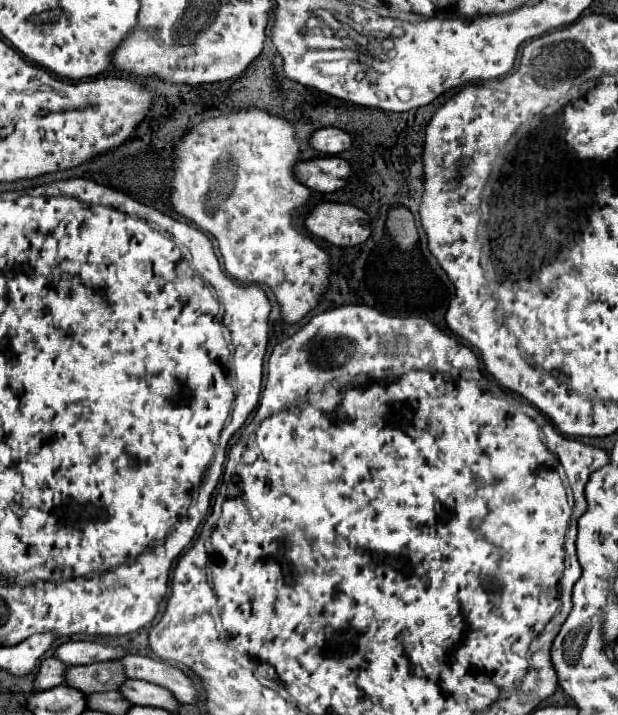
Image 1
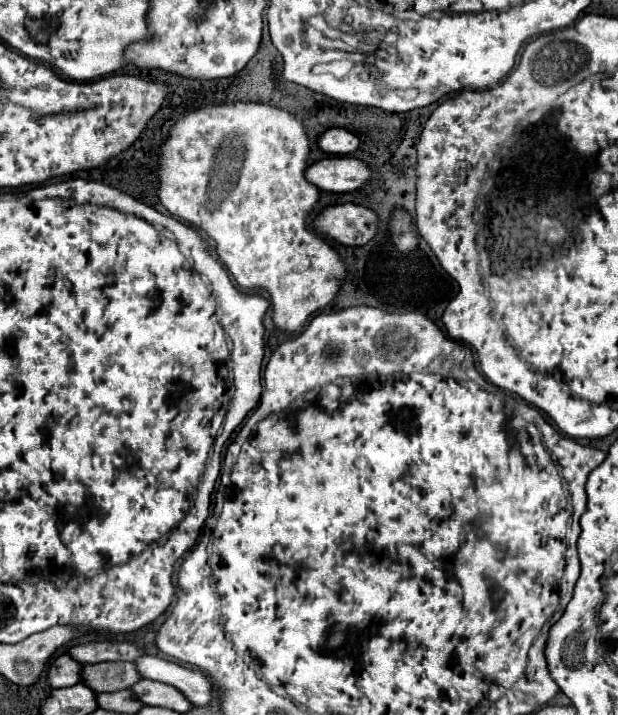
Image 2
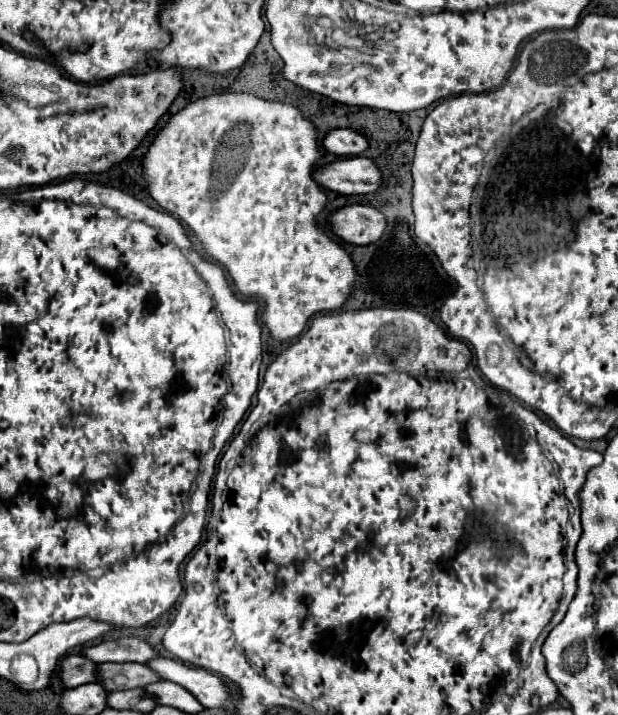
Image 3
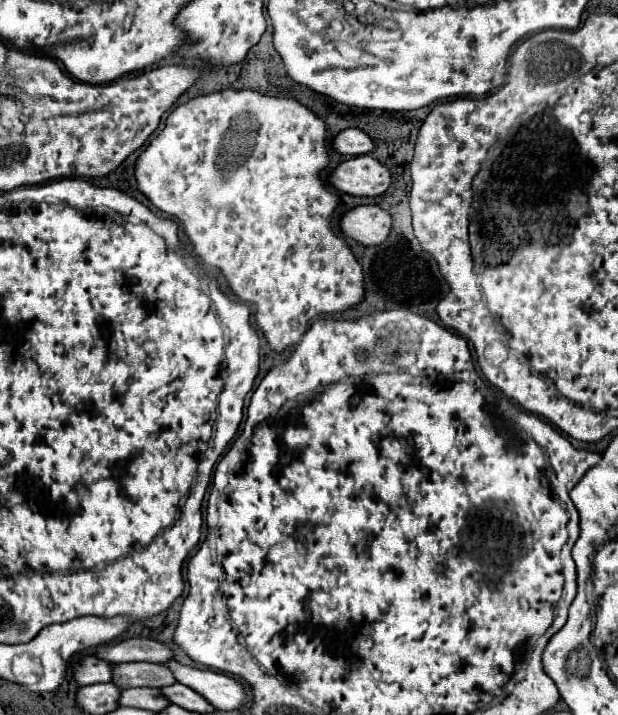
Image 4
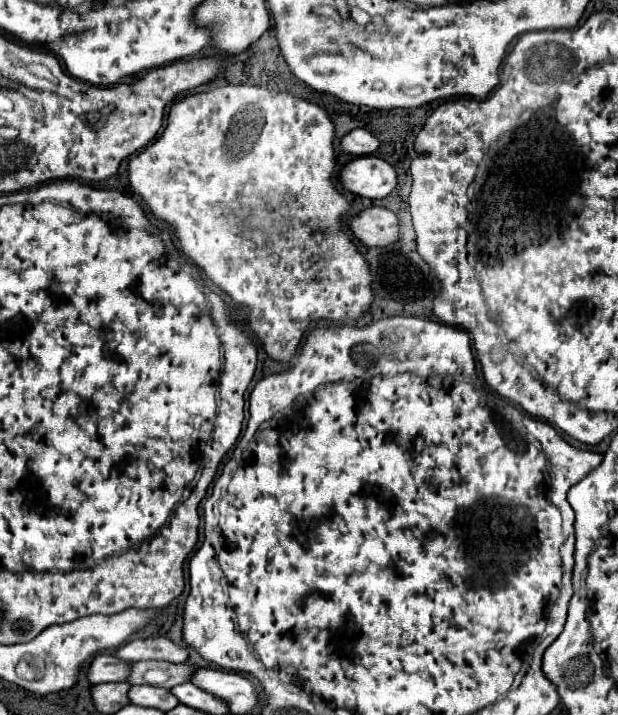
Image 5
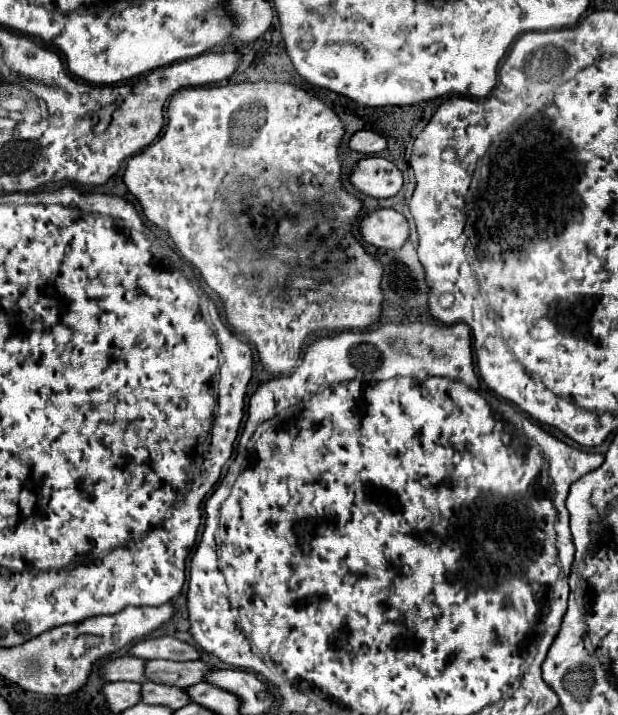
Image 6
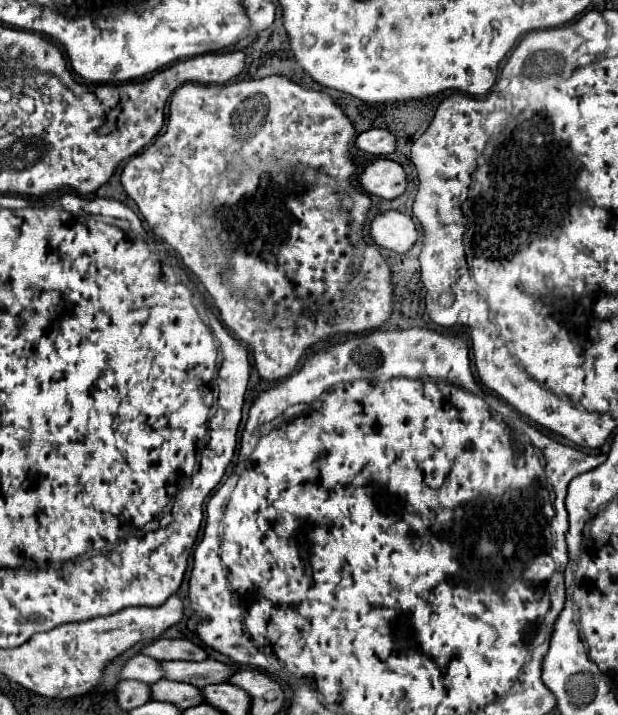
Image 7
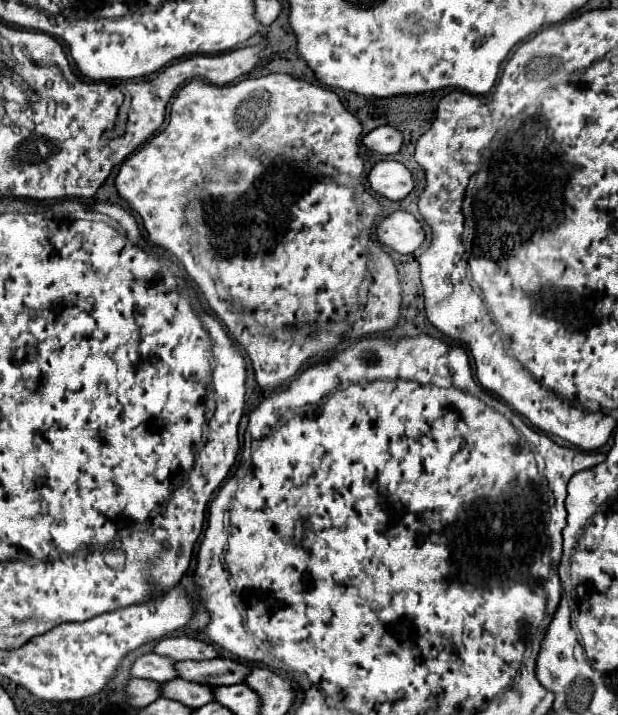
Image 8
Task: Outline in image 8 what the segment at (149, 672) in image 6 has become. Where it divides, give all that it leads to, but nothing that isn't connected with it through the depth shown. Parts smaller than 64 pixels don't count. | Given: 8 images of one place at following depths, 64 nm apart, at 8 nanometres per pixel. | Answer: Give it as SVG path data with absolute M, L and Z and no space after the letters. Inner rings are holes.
M212 658L212 660L200 660L200 662L174 662L174 668L178 670L178 676L190 682L200 682L206 686L230 686L240 684L242 678L250 672L250 668L240 660L230 658Z

